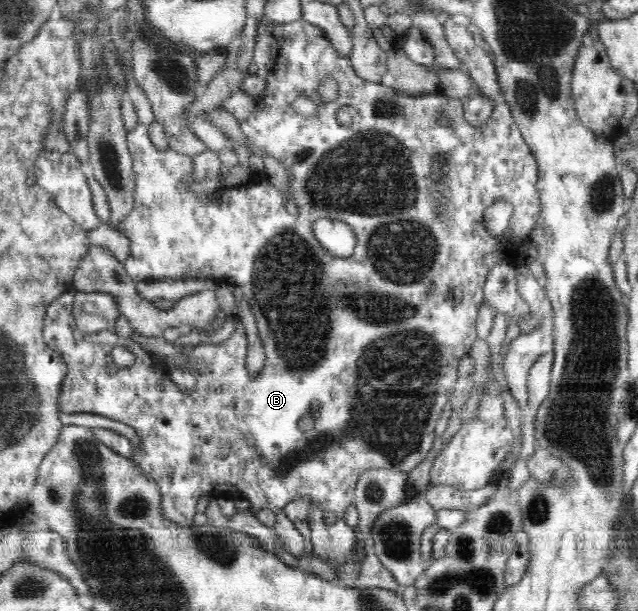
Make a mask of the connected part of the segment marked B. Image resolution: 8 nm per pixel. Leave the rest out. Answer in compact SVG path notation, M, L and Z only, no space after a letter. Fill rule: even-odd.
M262 16L260 24L258 24L256 42L252 64L246 71L250 75L264 77L266 90L262 96L257 98L254 112L246 120L240 122L239 127L244 139L246 139L248 149L251 146L252 155L262 157L264 154L269 154L281 162L282 166L289 172L289 194L293 196L292 201L296 204L298 213L290 215L286 211L285 200L282 199L280 189L276 189L268 181L240 186L233 190L221 188L205 197L189 191L185 184L194 181L191 175L192 156L184 155L170 148L158 150L149 139L148 127L138 122L128 131L127 136L127 147L133 156L135 172L134 206L132 212L122 222L117 225L108 223L108 225L123 232L123 236L119 239L123 239L127 243L130 253L130 257L127 258L124 265L134 281L145 279L174 280L204 275L213 277L220 282L231 281L235 286L240 287L245 299L249 302L251 312L255 315L260 339L266 350L267 358L260 374L253 378L247 372L248 341L244 325L239 319L234 321L232 337L217 344L200 344L191 351L190 369L197 379L197 383L192 390L184 390L176 386L174 380L170 380L168 368L160 368L160 364L156 363L156 356L146 352L131 337L118 337L114 329L104 329L92 334L82 332L77 327L73 316L75 291L72 290L64 292L48 305L43 324L43 338L48 347L62 356L68 368L66 377L61 384L58 400L60 413L98 413L112 420L128 424L137 432L139 444L135 447L136 457L132 461L146 479L159 486L162 516L165 516L166 520L175 522L177 526L182 528L190 528L194 515L197 513L196 503L202 498L202 495L211 493L217 496L227 496L234 500L248 499L251 504L250 509L254 513L258 510L271 510L275 515L283 510L287 504L290 504L293 499L308 496L312 510L318 512L318 514L316 512L308 514L308 520L306 520L310 522L311 533L308 541L311 552L335 566L335 574L342 582L342 586L354 588L358 586L360 568L358 568L358 561L354 555L356 534L352 527L346 523L346 508L356 503L354 496L356 485L358 485L362 474L372 468L390 468L408 474L420 462L426 460L426 456L434 444L436 423L450 405L452 392L459 379L458 366L464 358L468 357L472 344L478 339L477 314L479 306L484 301L483 288L488 271L499 262L510 264L514 268L524 265L524 246L530 245L530 233L540 221L541 202L536 188L538 167L533 152L523 140L521 131L514 122L511 108L506 102L495 105L490 118L484 124L480 124L480 126L469 124L464 118L464 104L461 99L447 97L440 91L428 94L419 93L418 95L398 93L380 82L368 82L360 78L353 69L351 57L340 55L327 39L325 32L319 26L310 24L304 19L286 24L276 24ZM324 78L333 78L337 82L339 93L334 101L324 102L320 100L318 86ZM302 92L318 105L316 116L304 118L292 110L292 101L296 100ZM442 116L445 116L447 120L450 120L451 117L454 118L454 123L450 123L447 127L442 125L440 123ZM497 200L505 200L514 207L507 229L510 231L508 236L505 236L505 233L501 236L490 236L483 224L484 211ZM320 244L330 254L340 256L340 258L330 256ZM454 288L460 290L458 298L450 298ZM358 296L364 296L362 304L358 304ZM116 346L124 347L134 353L136 362L128 368L119 368L111 356L111 352ZM326 510L334 512L335 523L333 525L325 525L322 520L322 513Z

